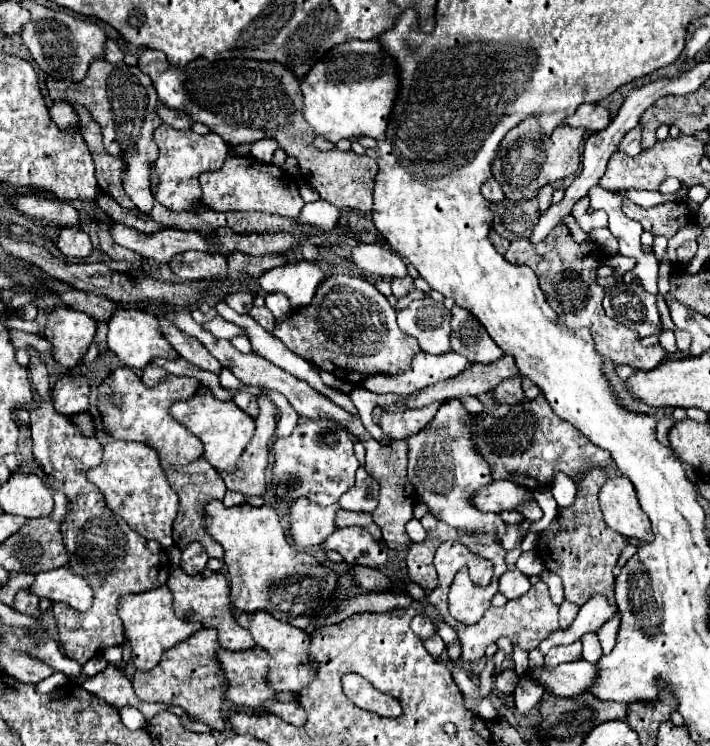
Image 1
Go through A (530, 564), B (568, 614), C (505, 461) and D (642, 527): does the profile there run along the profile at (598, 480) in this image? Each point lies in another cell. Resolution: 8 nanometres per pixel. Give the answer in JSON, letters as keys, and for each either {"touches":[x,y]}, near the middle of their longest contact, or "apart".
{"A":{"touches":[540,559]},"B":{"touches":[572,602]},"C":{"touches":[590,468]},"D":{"touches":[602,514]}}

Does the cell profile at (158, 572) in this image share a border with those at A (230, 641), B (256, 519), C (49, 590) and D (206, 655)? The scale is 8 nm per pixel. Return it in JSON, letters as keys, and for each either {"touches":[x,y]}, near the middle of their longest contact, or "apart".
{"A":{"touches":[167,575]},"B":"apart","C":{"touches":[87,584]},"D":"apart"}

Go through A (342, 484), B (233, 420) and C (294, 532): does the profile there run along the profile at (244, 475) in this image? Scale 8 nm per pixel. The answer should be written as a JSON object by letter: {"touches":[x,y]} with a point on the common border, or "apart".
{"A":{"touches":[269,465]},"B":{"touches":[242,452]},"C":"apart"}

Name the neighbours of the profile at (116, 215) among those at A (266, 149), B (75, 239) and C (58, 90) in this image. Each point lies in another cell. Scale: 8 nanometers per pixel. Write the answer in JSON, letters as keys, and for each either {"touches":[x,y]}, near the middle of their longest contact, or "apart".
{"A":"apart","B":"apart","C":{"touches":[141,211]}}

